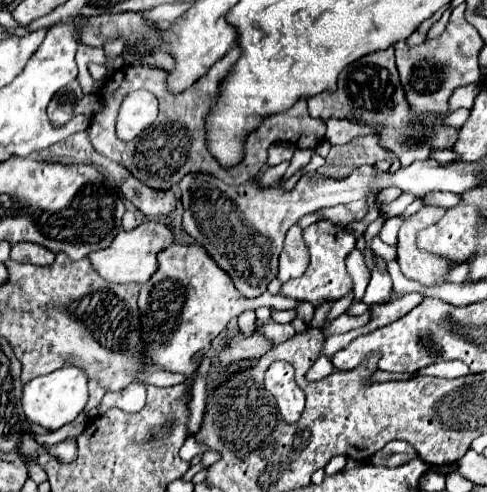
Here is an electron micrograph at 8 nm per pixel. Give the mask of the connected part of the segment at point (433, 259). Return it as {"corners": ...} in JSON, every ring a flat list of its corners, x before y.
{"corners":[[425,205,415,215,403,221,399,229,399,241,397,241,397,263,407,279,419,281,423,285,427,285,427,281,429,285,441,285,445,281,445,275,451,269,449,263,445,263,445,259,437,259,437,255,417,251,415,245,415,237,419,229,433,225,443,213,445,209,441,207]]}

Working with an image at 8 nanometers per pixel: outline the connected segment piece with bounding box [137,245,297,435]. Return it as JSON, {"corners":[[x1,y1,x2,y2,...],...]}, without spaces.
{"corners":[[169,245,167,249,163,249,157,255,159,267,153,273,153,277,139,289,139,299,137,299,137,307,139,307,139,319,141,319,141,343,143,343,143,357,145,357,145,365,147,367,163,367,165,371,173,371,173,373,183,373,187,379,191,379,192,398,188,403,189,407,189,433,195,435,201,427,203,421,203,413,205,413,205,401,207,401,207,383,205,383,205,375,199,375,199,365,201,361,193,361,197,353,201,353,201,359,205,357,211,341,225,329,225,325,233,319,239,317,245,309,257,309,257,307,270,307,277,310,295,309,297,300,287,298,281,295,272,295,268,291,255,297,255,299,247,299,243,297,231,283,229,275,225,275,225,271,221,271,213,259,209,259,209,255,205,255,205,251,201,251,201,247,197,245]]}

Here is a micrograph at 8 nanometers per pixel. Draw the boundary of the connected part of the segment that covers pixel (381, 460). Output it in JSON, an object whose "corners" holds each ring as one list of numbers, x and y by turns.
{"corners":[[391,441,381,451,377,451,370,458,370,462,375,465,398,467,405,465,407,461,411,461,416,456,415,449,409,443,405,443,405,441]]}

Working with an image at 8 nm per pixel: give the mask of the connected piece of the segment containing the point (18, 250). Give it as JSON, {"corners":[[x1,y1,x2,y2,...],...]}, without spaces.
{"corners":[[13,243,11,245,11,259,17,263,35,263,35,265,49,265,53,263,55,253,37,245,37,243]]}

